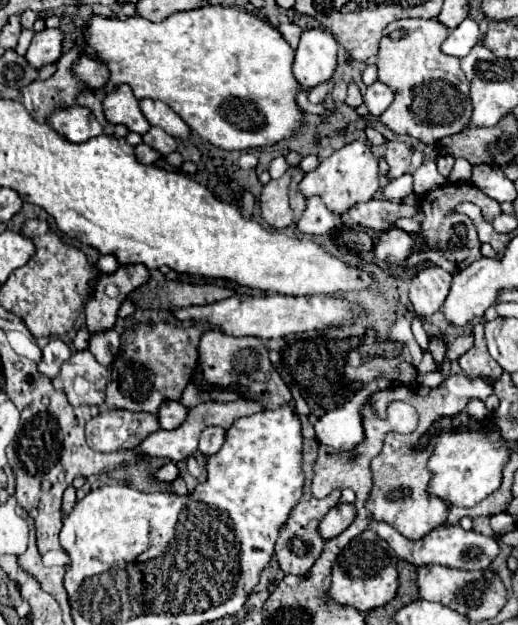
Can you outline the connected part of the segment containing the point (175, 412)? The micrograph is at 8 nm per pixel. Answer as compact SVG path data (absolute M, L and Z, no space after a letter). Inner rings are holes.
M173 400L163 402L159 408L159 414L157 414L159 426L163 430L175 430L177 426L181 426L181 422L185 418L187 418L187 408L181 402L173 402Z

